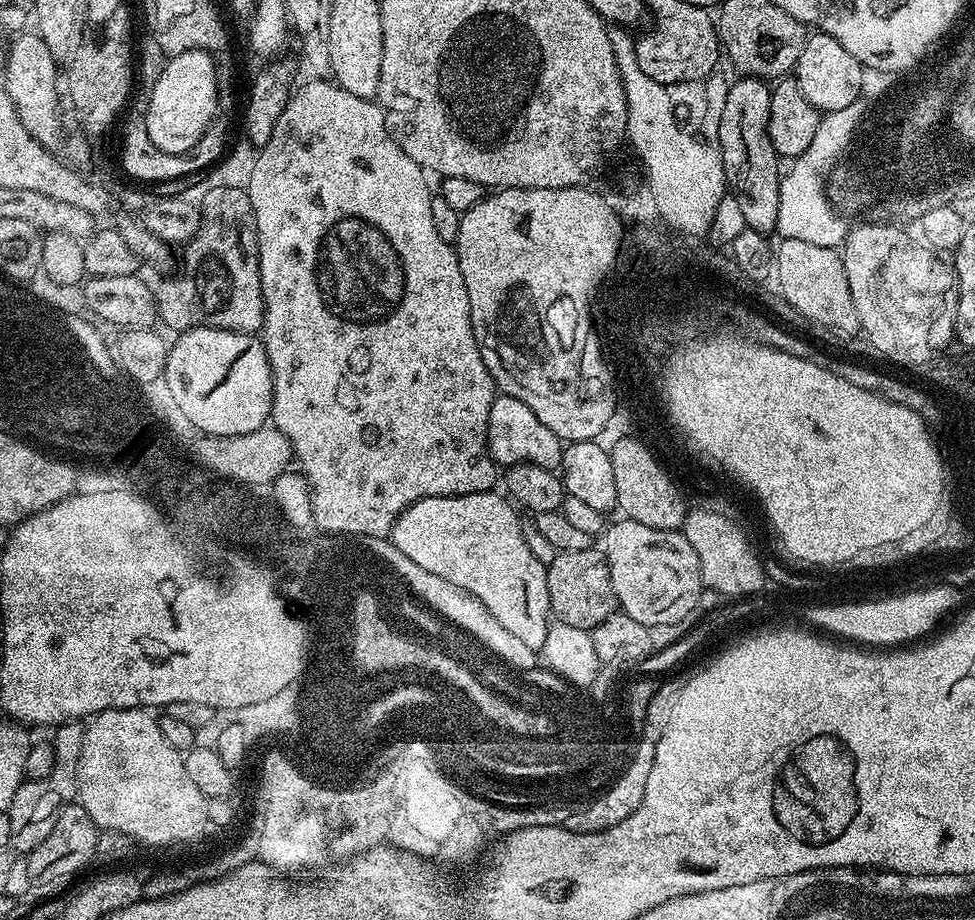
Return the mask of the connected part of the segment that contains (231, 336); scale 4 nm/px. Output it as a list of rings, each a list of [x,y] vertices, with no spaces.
[[[191,328],[189,332],[181,332],[171,341],[164,367],[163,377],[167,378],[172,384],[172,392],[180,399],[180,408],[182,412],[188,412],[188,418],[196,420],[198,428],[197,433],[207,434],[209,436],[219,436],[227,434],[230,430],[240,430],[241,432],[253,432],[259,428],[265,427],[266,418],[272,415],[272,371],[270,362],[266,358],[264,341],[259,335],[246,332],[231,332],[230,330],[218,330],[217,328]]]

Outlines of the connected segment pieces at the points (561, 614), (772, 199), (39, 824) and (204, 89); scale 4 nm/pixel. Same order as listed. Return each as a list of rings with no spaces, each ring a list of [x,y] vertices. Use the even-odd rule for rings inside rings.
[[[599,547],[557,552],[554,562],[546,567],[552,616],[559,623],[591,630],[606,622],[606,618],[610,618],[617,611],[614,586],[610,582],[610,566]]]
[[[744,76],[731,81],[726,106],[722,107],[716,124],[715,143],[724,163],[727,187],[738,198],[745,225],[756,232],[772,234],[778,222],[780,197],[781,157],[776,155],[770,142],[770,98],[772,88],[763,79]]]
[[[64,722],[56,730],[56,737],[52,736],[50,740],[54,748],[54,770],[48,778],[25,779],[18,786],[18,792],[7,810],[10,818],[10,848],[13,853],[27,854],[42,846],[43,840],[50,835],[50,830],[54,830],[58,814],[67,804],[77,799],[76,775],[82,754],[85,725],[80,722]]]
[[[186,50],[177,56],[167,57],[164,69],[160,71],[158,78],[152,81],[147,96],[144,117],[146,134],[150,134],[150,142],[154,142],[154,146],[158,146],[158,150],[166,154],[178,155],[190,150],[199,139],[203,138],[212,120],[218,115],[216,104],[218,105],[220,100],[220,91],[216,81],[216,64],[212,61],[211,54],[202,50]]]

